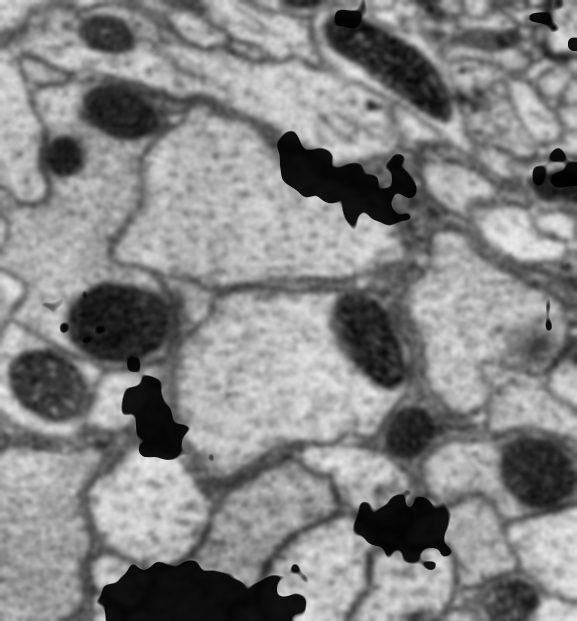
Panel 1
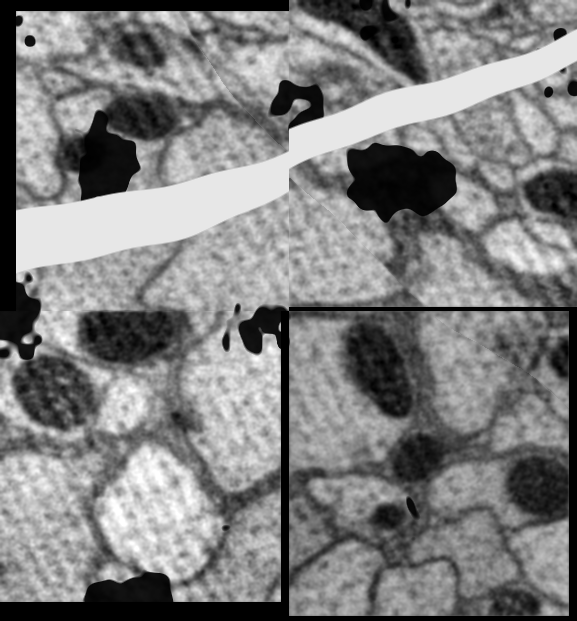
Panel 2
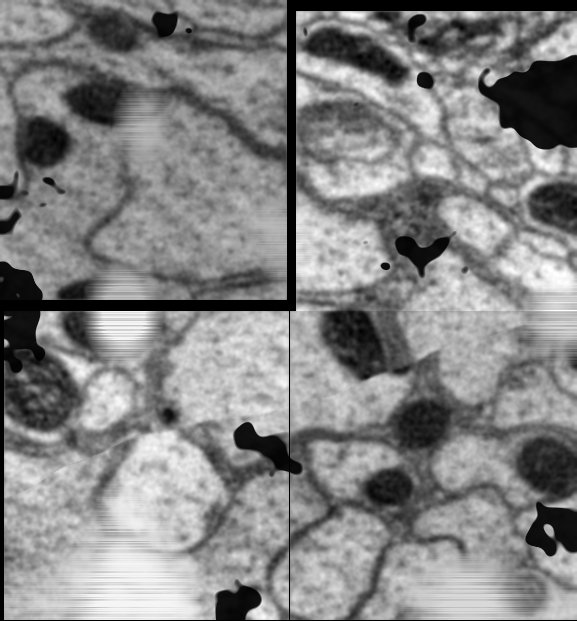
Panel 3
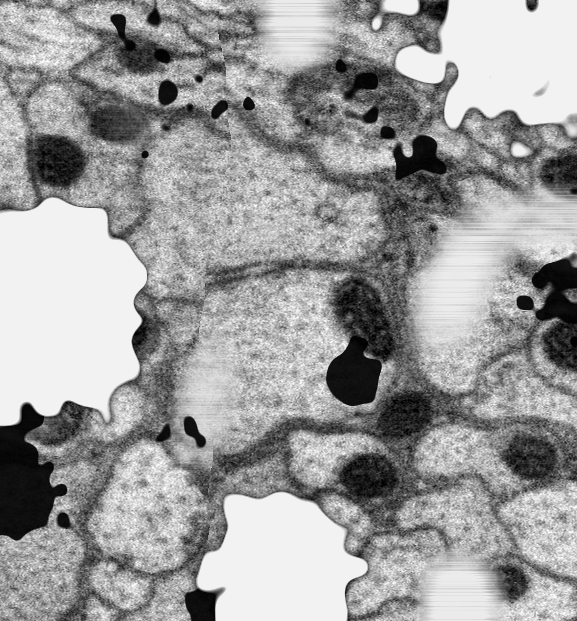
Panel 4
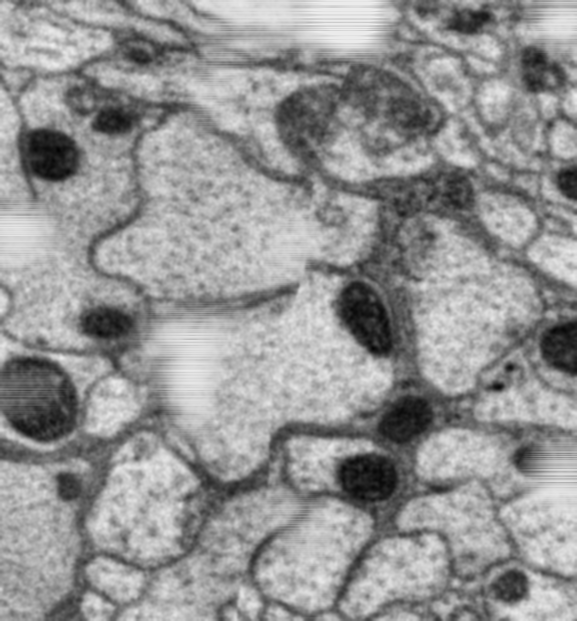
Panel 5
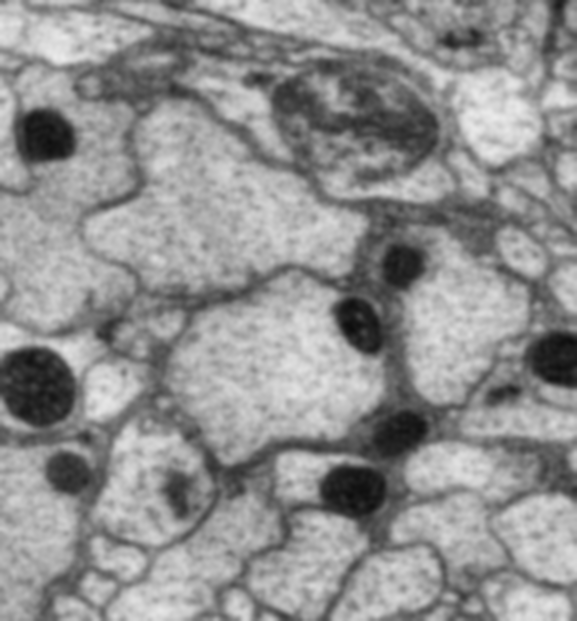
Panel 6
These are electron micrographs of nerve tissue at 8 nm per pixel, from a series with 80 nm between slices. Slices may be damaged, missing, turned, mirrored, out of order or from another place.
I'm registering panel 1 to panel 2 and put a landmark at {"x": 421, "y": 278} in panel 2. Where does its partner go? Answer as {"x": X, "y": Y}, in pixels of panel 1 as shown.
{"x": 427, "y": 274}

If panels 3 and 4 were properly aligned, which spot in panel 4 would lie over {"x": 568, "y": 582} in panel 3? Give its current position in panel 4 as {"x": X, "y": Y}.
{"x": 553, "y": 573}

